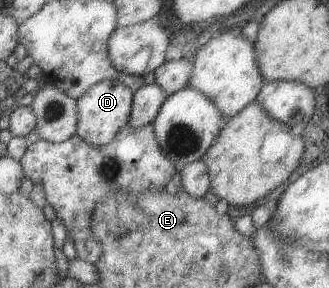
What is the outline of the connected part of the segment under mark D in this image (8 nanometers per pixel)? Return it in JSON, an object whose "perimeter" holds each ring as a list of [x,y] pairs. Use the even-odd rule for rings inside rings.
{"perimeter":[[[106,79],[91,86],[77,99],[77,135],[94,146],[107,145],[112,142],[121,128],[129,124],[133,90],[120,81]]]}

